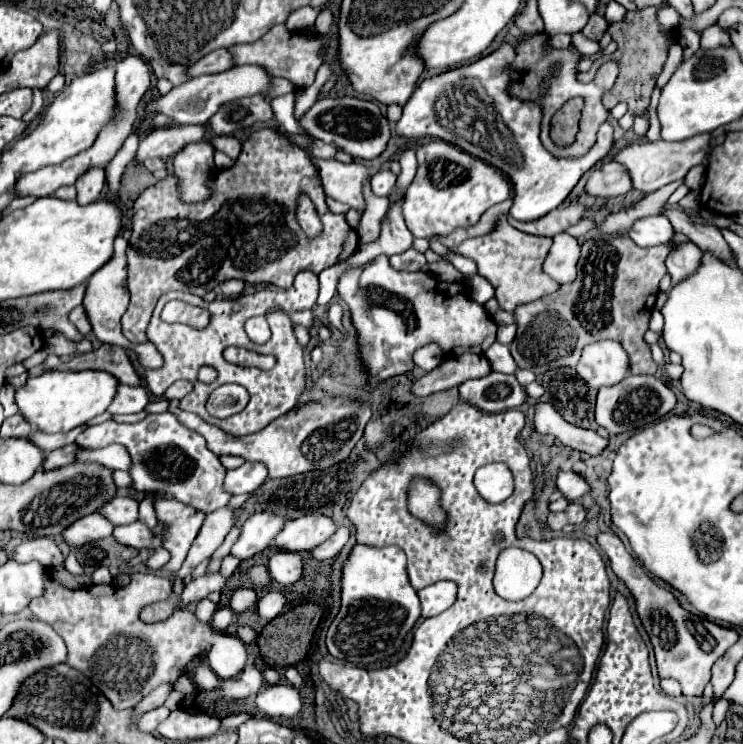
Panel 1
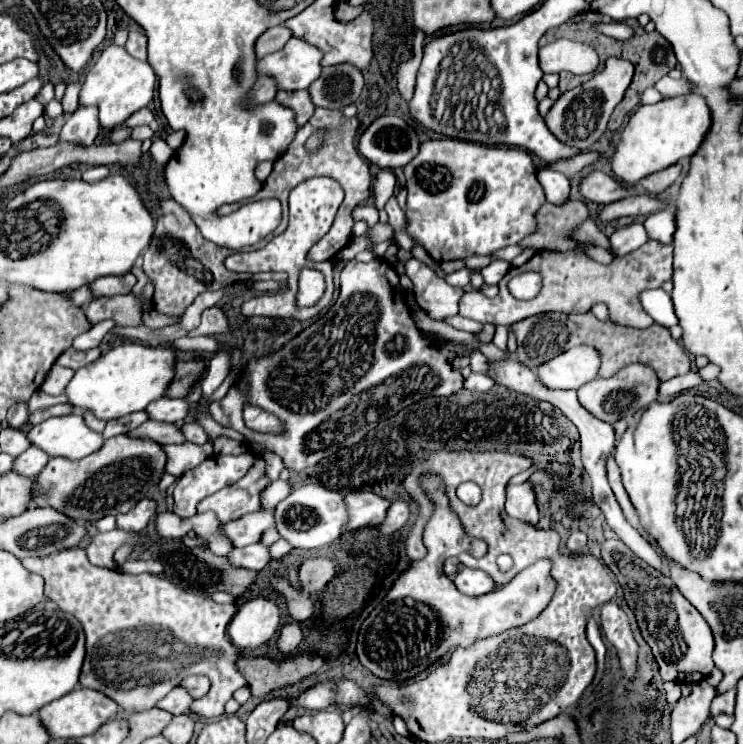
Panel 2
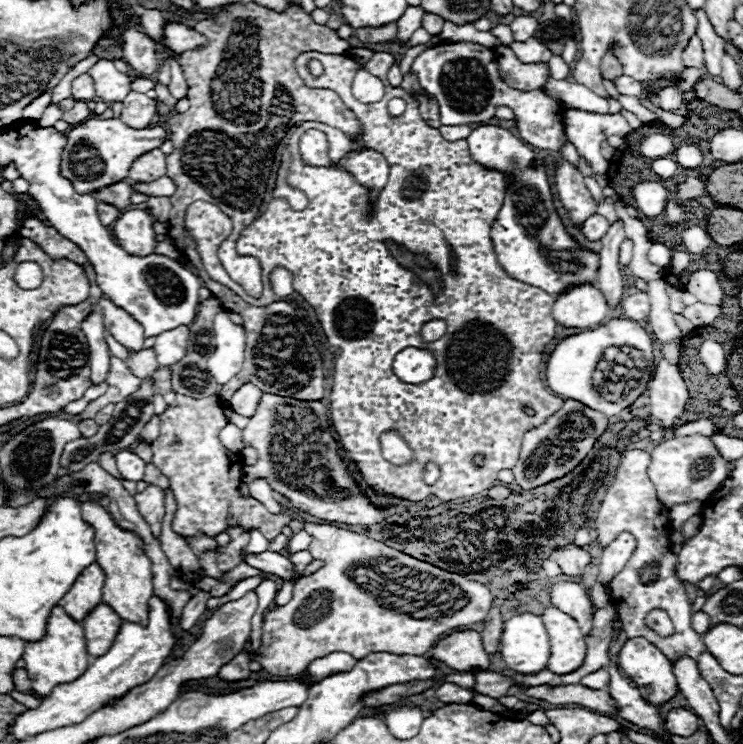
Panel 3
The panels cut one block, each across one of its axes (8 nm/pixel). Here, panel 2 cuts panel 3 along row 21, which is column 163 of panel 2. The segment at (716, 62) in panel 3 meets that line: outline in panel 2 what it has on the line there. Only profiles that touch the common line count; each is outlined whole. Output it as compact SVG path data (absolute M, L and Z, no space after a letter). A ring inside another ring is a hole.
M176 686L176 688L170 690L170 692L168 692L156 706L162 708L162 710L172 712L172 714L176 716L176 714L184 714L184 712L188 712L192 700L194 700L194 698L188 696L188 692L184 692L184 688Z

